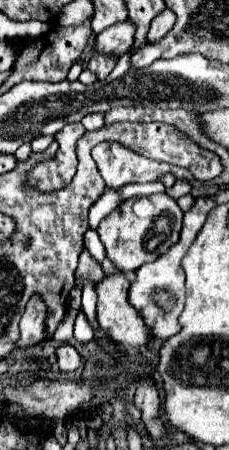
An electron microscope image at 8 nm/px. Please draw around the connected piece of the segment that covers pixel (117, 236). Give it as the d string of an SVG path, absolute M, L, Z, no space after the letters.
M150 194L128 198L112 214L108 214L100 226L98 236L106 248L106 256L122 272L134 272L146 262L154 262L172 244L178 242L182 228L182 210L168 194Z

